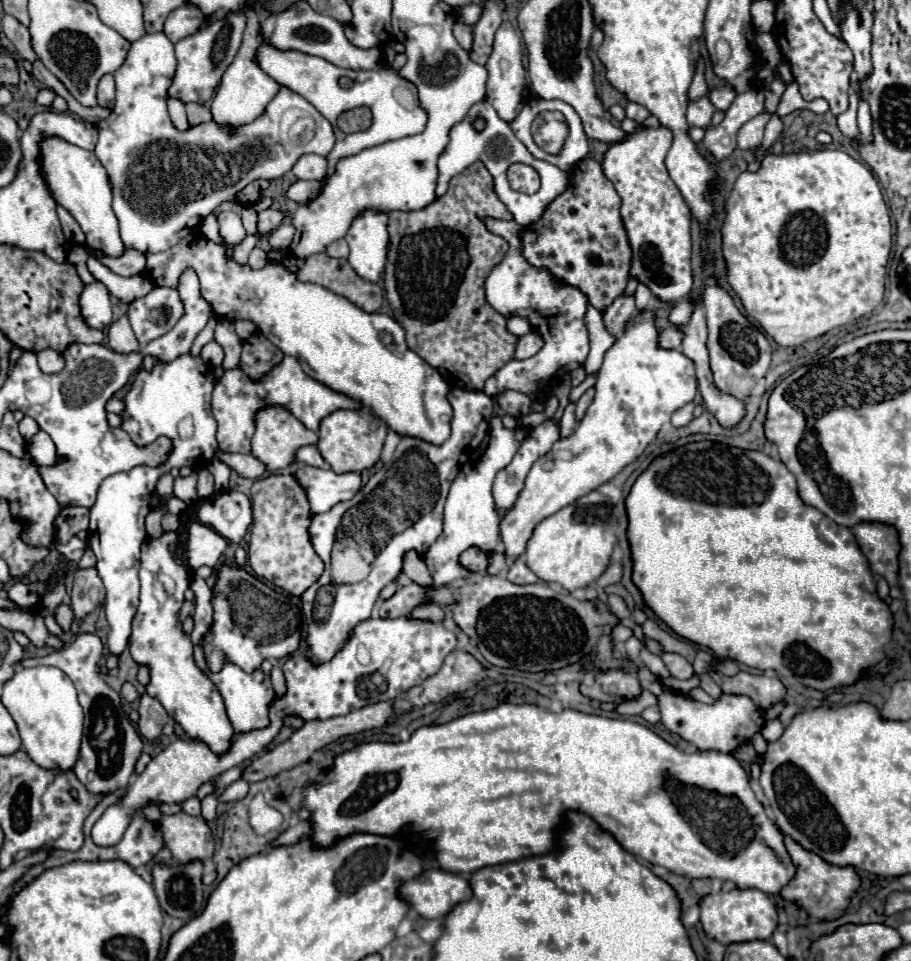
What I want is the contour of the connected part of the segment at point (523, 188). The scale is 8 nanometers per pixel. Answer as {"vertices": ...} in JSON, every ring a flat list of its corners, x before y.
{"vertices":[[512,164,508,168,508,182,510,188,524,194,534,194,540,188,540,178,536,170,526,164]]}

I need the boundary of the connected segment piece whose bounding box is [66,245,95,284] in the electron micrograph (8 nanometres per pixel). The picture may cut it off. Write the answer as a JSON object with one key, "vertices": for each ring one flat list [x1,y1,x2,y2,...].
{"vertices":[[73,245,67,252,67,260,76,267,77,273,84,284,89,284,95,281,95,278,90,274,86,267,89,255,85,246]]}

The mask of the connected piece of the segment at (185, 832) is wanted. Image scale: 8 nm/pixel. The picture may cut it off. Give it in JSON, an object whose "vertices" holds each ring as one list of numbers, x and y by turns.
{"vertices":[[186,812,162,816,158,828,164,836,166,846,172,850,172,858,176,858,180,864,212,858,214,838,202,818,188,816]]}

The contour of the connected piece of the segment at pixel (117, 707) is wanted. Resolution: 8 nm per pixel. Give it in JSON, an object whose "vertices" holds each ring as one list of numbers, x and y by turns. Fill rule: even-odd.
{"vertices":[[80,634,70,646,66,646,62,650,54,650,42,658,34,658,28,662,30,666,46,664,46,666,60,668,62,672,66,672,70,676,70,680,74,682,74,686,78,690,78,700,84,708,86,720,84,720,82,754,74,766,74,774,92,794,110,794,116,788,118,790,126,788,130,782,130,776,134,772,134,766,142,754,142,738,136,732,130,718,124,714,120,694,114,692,100,678,100,674,96,670,98,668,96,662,102,656,102,648,104,646,96,634],[90,770,94,770,98,774,96,780,92,780,92,782,88,782,88,778,86,778]]}

